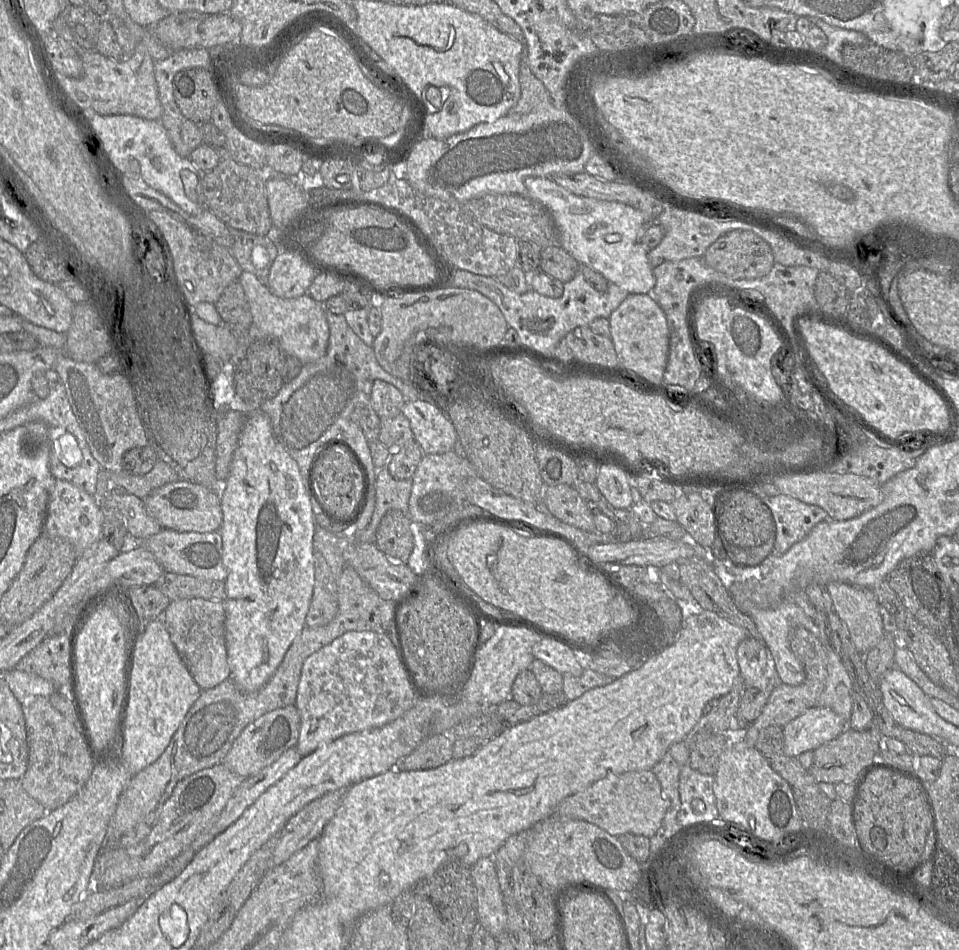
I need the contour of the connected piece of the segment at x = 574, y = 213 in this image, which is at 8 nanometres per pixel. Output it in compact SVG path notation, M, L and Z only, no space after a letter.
M549 177L527 178L525 187L526 195L550 212L558 231L558 244L580 265L594 269L629 294L647 294L655 286L648 252L640 243L645 218L639 210L620 202L577 196Z

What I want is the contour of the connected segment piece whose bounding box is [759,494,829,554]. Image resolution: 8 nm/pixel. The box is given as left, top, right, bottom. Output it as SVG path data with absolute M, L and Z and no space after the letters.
M759 496L770 509L775 522L776 536L772 554L786 553L795 543L804 539L816 524L829 520L827 512L819 506L791 496Z

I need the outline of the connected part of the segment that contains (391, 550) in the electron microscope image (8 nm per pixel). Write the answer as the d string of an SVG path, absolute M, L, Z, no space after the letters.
M389 510L377 528L375 544L393 562L406 563L413 551L411 523L408 513Z

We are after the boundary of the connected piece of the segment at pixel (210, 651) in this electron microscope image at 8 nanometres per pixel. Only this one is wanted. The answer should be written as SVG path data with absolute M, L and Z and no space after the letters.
M187 598L171 601L162 614L171 641L201 690L214 688L230 678L225 640L224 601Z

